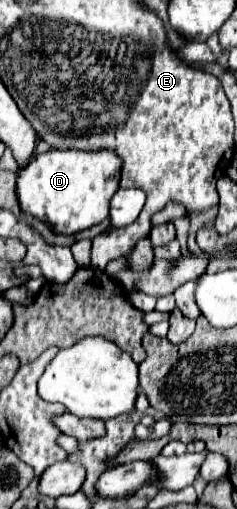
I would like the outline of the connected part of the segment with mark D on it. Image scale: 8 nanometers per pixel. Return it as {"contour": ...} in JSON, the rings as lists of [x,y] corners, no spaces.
{"contour":[[[51,150],[47,154],[37,154],[37,158],[33,158],[31,164],[19,172],[19,204],[27,214],[49,224],[53,232],[77,234],[109,216],[109,202],[119,190],[121,166],[123,160],[111,150]]]}

